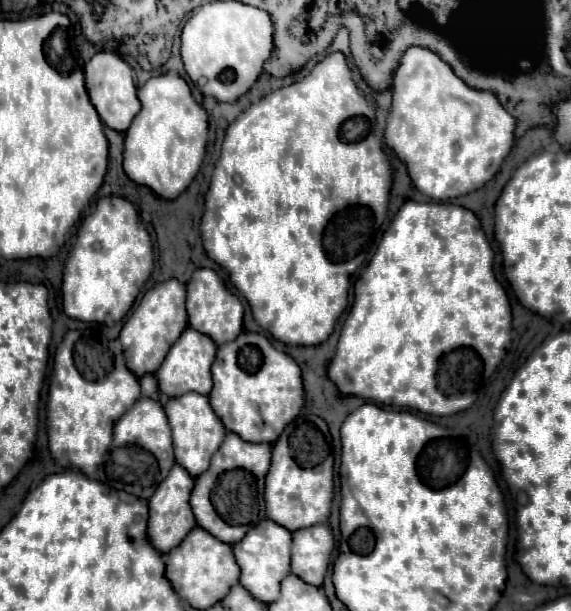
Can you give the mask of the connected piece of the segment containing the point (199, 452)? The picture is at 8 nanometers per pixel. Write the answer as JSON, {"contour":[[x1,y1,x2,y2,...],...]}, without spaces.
{"contour":[[187,392,181,396,165,398,165,412,169,416,171,424,171,434,173,434,173,448,175,448,175,458,183,468,191,472,191,476,199,476,203,470,209,468,211,456,217,452,219,444,225,438,225,426,221,418,213,412,209,404,209,396,197,394,197,392]]}

